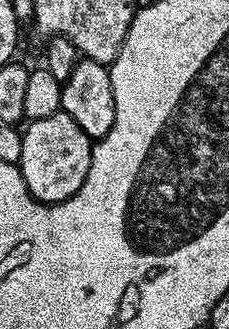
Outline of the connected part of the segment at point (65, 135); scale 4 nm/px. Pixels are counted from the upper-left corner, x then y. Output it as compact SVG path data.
M65 112L54 113L45 119L37 119L22 130L23 146L19 160L19 173L25 179L25 187L32 197L44 205L56 205L73 196L89 175L93 138L85 135Z

